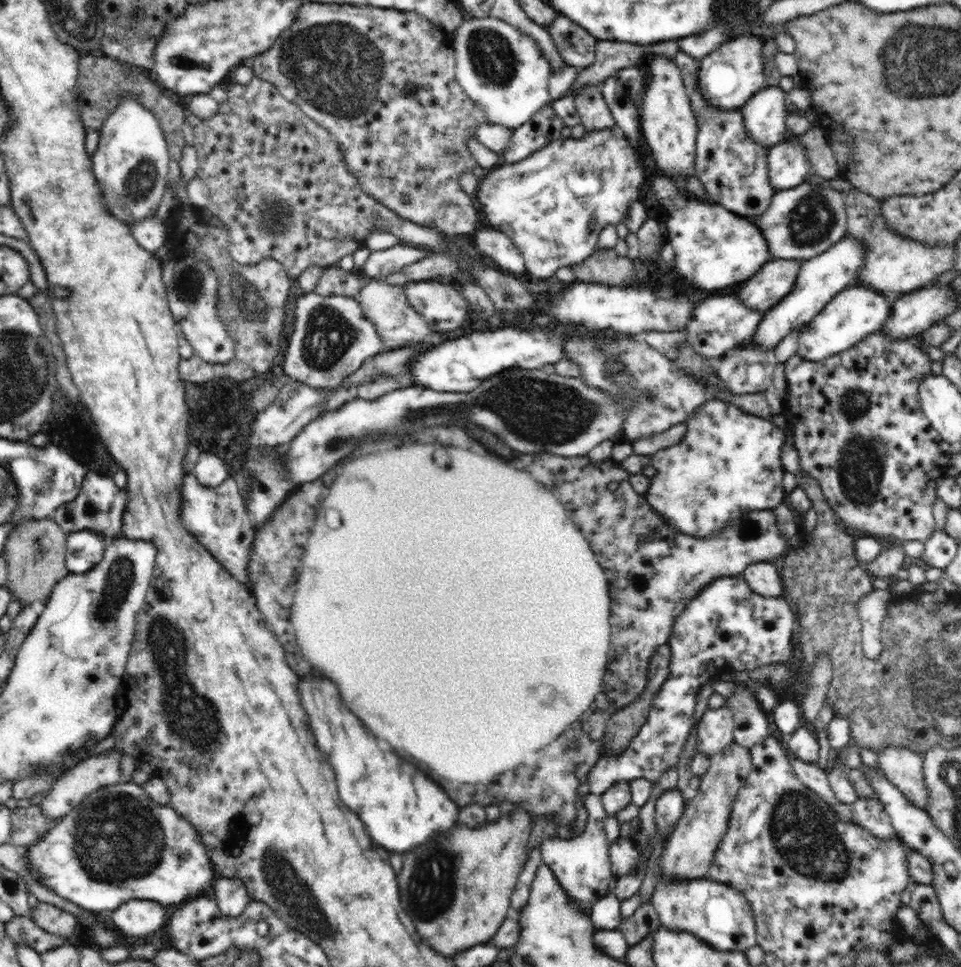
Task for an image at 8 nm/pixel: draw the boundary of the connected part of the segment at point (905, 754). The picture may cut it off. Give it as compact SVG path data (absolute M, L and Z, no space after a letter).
M887 747L877 753L884 776L918 808L926 808L930 797L924 786L923 757L910 749Z

